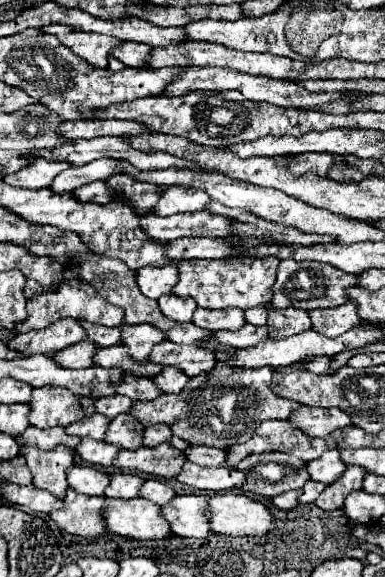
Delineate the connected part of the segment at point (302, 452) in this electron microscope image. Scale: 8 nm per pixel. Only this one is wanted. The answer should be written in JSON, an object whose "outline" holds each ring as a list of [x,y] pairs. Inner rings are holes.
{"outline":[[[264,421],[250,441],[228,449],[226,465],[234,467],[238,461],[246,459],[248,455],[264,453],[264,451],[280,451],[280,453],[296,455],[302,461],[312,461],[322,457],[324,451],[328,451],[328,443],[326,439],[316,439],[294,429],[286,421]]]}

